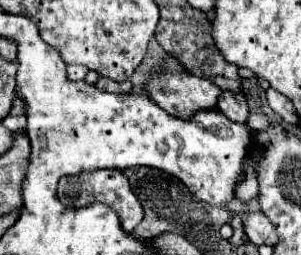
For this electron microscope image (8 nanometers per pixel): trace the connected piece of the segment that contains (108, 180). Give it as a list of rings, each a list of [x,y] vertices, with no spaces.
[[[94,170],[94,172],[82,172],[78,176],[64,176],[58,182],[58,200],[66,208],[84,208],[94,202],[104,202],[118,214],[124,232],[132,232],[142,220],[142,206],[134,196],[134,192],[130,190],[128,178],[120,170]]]

